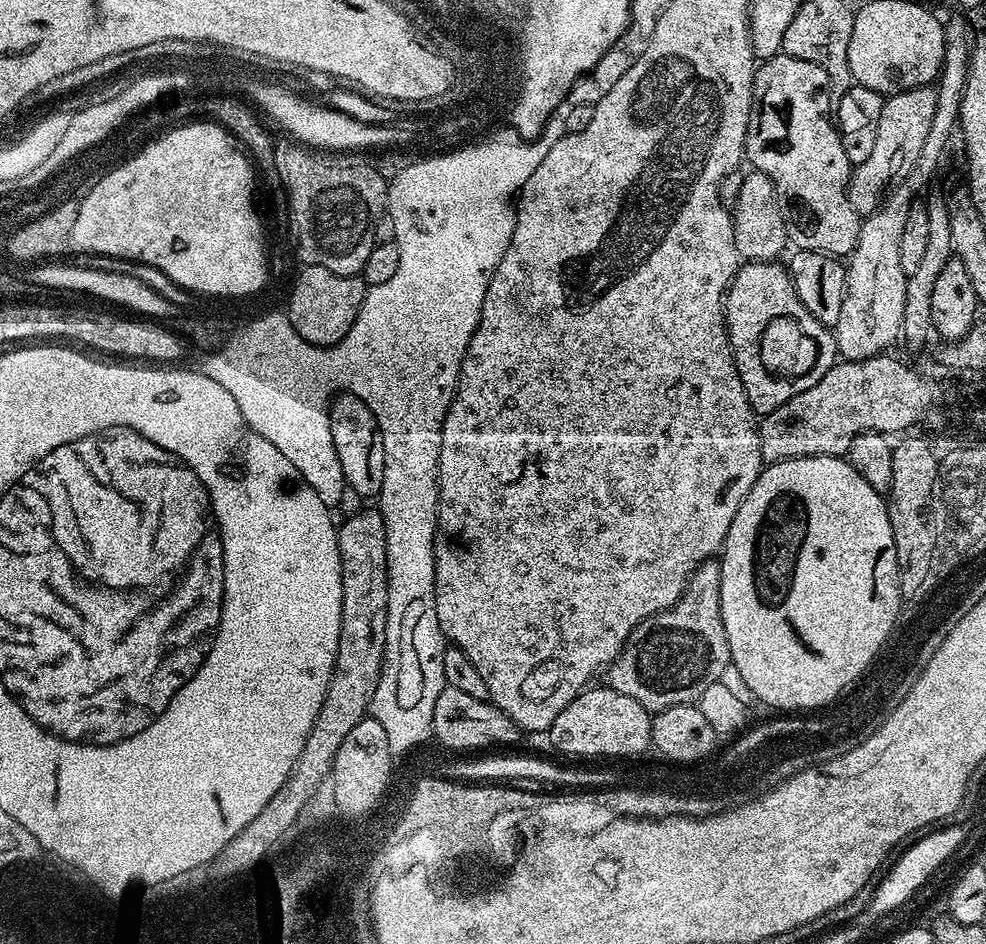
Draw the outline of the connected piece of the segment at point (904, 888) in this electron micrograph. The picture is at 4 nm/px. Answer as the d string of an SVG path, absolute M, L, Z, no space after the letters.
M951 824L936 828L932 833L924 834L916 841L891 868L887 869L888 874L882 882L875 885L875 892L860 916L859 925L866 928L876 923L880 918L896 911L899 911L932 876L932 874L957 850L960 844L963 845L963 830L965 825Z

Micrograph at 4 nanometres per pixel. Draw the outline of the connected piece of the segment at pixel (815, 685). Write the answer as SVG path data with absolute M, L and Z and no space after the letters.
M803 456L769 463L754 482L750 494L746 494L742 506L738 506L738 514L734 514L734 522L730 522L718 563L722 626L726 626L726 638L732 655L730 663L738 668L757 701L761 705L764 703L776 708L772 710L819 710L831 704L836 699L832 692L836 692L840 684L851 688L859 680L864 673L866 656L876 652L874 646L880 644L883 631L902 612L894 530L890 526L885 497L874 490L848 459L842 456Z

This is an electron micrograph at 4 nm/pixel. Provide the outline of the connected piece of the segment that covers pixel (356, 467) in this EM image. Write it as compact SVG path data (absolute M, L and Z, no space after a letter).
M340 394L331 401L330 438L338 454L338 466L343 483L349 489L358 490L363 498L379 497L384 477L384 443L380 437L380 427L366 402L351 394Z

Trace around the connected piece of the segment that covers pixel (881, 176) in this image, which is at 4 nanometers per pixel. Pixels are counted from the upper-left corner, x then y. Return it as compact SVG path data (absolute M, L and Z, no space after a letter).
M932 86L912 88L909 92L899 92L885 99L882 115L878 117L878 135L874 138L874 151L866 162L855 165L848 178L848 197L850 206L861 217L871 214L884 201L893 184L914 166L918 154L922 154L922 145L926 134L930 134L930 122L934 122L936 89Z

